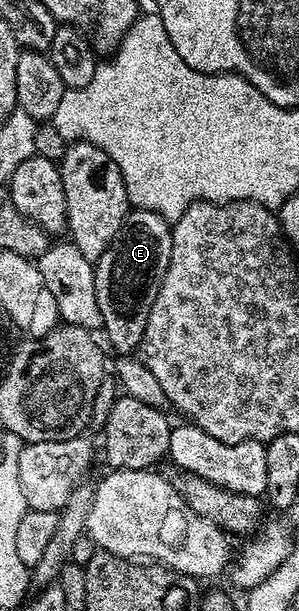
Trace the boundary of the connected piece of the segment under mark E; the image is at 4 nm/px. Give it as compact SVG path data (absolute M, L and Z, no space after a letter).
M138 208L129 211L108 249L95 261L94 290L98 310L102 313L101 327L115 353L128 356L143 345L146 318L154 298L158 298L162 278L170 266L171 249L170 221L162 218L162 214Z

